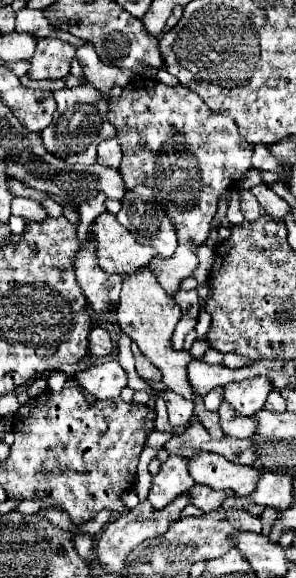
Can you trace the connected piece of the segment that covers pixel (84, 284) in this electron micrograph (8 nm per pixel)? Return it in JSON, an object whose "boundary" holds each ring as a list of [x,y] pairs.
{"boundary":[[[88,243],[86,249],[76,255],[74,273],[84,297],[96,315],[106,315],[118,305],[122,277],[110,275],[98,267],[94,259],[94,245]]]}

